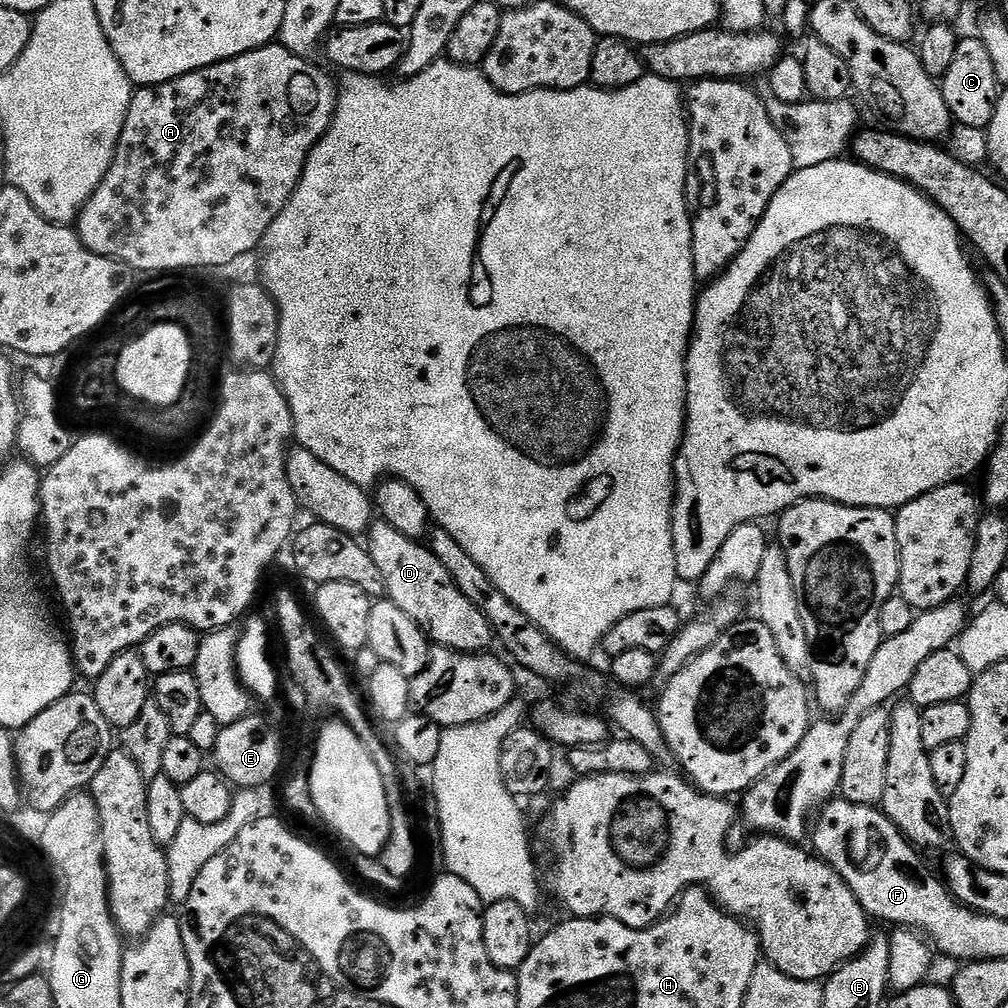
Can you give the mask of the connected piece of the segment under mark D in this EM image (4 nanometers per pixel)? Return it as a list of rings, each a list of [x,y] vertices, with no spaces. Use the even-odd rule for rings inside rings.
[[[381,519],[368,529],[366,547],[370,558],[374,558],[374,566],[378,566],[382,574],[387,599],[410,614],[433,645],[477,654],[491,649],[488,647],[494,644],[494,637],[490,622],[486,622],[486,614],[482,614],[482,610],[478,610],[478,606],[474,606],[474,602],[454,586],[454,578],[450,578],[442,562],[434,558],[431,547],[406,538],[406,534],[398,534],[394,526]]]

